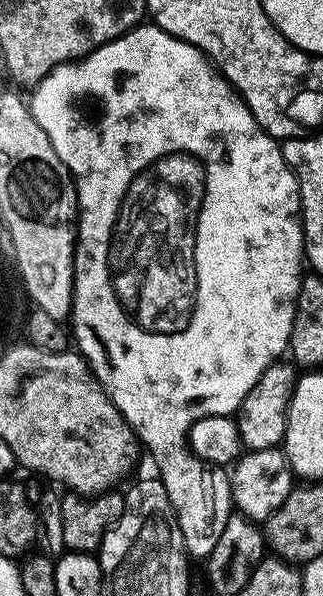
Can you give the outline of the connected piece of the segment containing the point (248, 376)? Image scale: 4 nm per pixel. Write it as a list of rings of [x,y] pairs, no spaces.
[[[139,24],[127,34],[96,48],[85,58],[62,63],[50,74],[45,74],[33,90],[34,95],[28,98],[32,116],[36,124],[44,128],[56,156],[60,156],[62,163],[70,169],[74,191],[78,194],[74,299],[68,319],[73,345],[90,367],[94,379],[134,430],[139,443],[154,453],[154,462],[158,465],[156,474],[162,479],[164,492],[168,492],[168,500],[178,517],[187,555],[194,560],[209,559],[232,513],[230,474],[223,467],[201,462],[190,453],[188,435],[196,420],[221,414],[233,415],[248,392],[252,392],[262,373],[287,353],[296,296],[304,277],[304,239],[300,217],[302,201],[298,177],[294,174],[294,168],[284,160],[281,145],[271,134],[264,132],[260,124],[256,124],[245,100],[218,73],[214,63],[192,44],[153,24]]]

